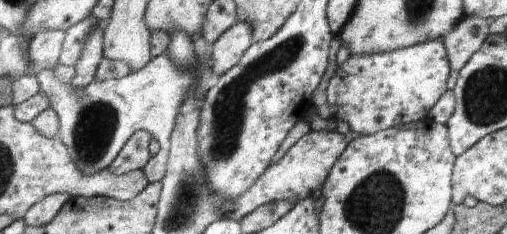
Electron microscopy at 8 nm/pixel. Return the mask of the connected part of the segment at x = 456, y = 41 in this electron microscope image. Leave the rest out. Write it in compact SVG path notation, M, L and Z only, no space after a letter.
M463 17L455 29L444 39L447 55L450 55L451 79L449 89L453 89L455 79L462 67L475 53L482 49L483 42L489 37L489 19Z

